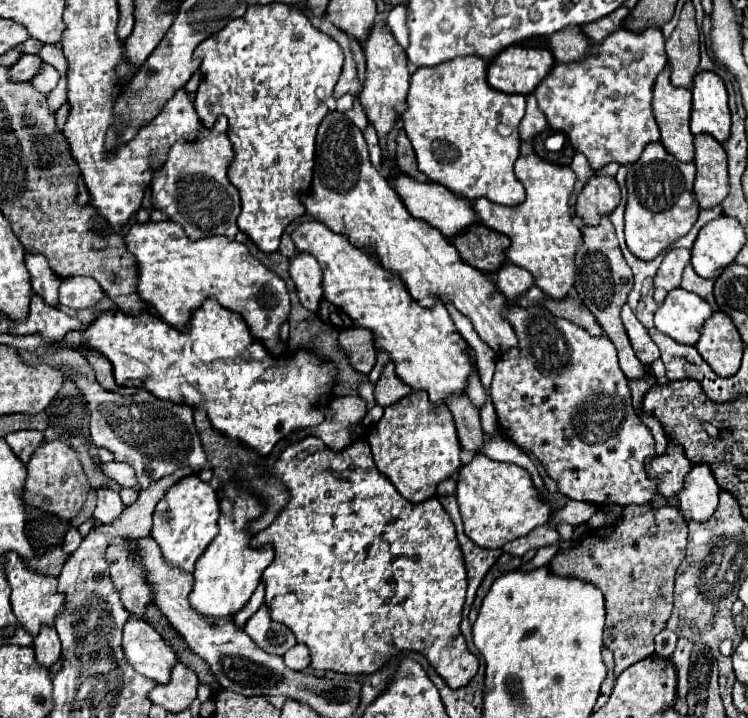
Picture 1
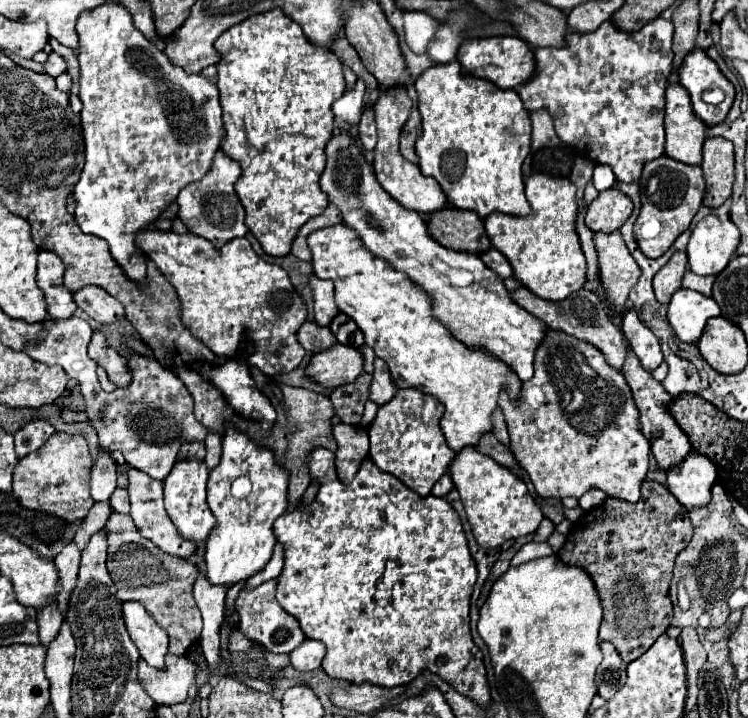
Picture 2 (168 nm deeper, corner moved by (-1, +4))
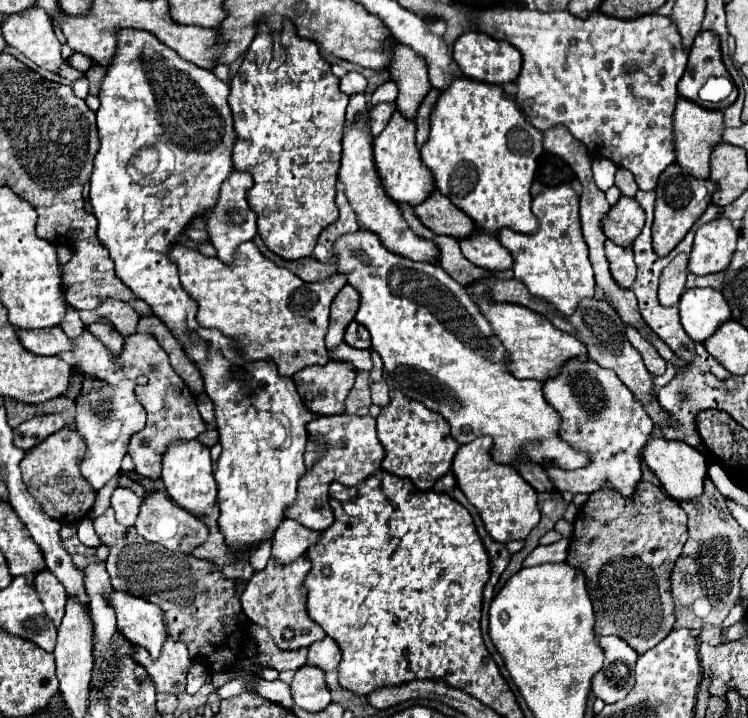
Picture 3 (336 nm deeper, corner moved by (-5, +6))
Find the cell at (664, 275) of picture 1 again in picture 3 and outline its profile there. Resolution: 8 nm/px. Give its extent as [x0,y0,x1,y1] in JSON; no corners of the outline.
[659,253,687,307]

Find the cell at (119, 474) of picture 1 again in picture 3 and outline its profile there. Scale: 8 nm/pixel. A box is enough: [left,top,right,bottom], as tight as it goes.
[135,491,209,553]

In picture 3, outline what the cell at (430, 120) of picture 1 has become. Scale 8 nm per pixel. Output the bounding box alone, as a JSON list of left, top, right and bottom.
[421,79,543,235]

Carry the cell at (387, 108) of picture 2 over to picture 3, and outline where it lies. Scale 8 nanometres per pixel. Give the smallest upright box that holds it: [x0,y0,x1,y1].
[375,111,435,203]

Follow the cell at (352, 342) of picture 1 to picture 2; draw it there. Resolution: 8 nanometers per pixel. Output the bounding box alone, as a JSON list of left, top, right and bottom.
[307,343,363,387]

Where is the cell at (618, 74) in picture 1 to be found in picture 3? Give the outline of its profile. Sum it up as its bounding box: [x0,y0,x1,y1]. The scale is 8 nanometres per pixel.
[473,9,687,191]

